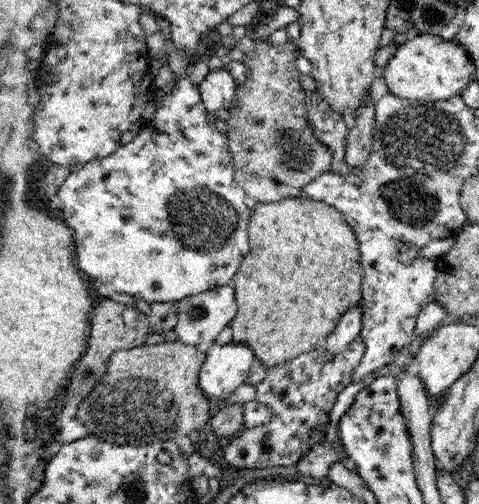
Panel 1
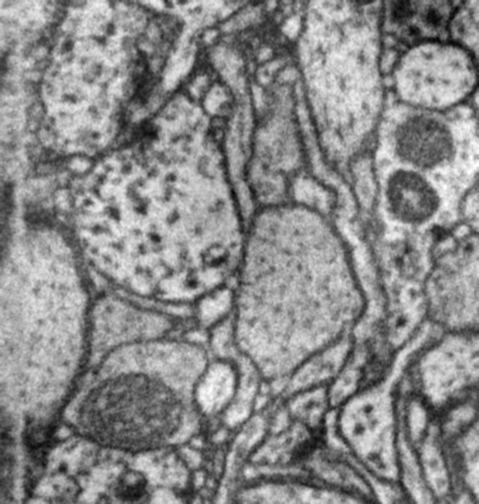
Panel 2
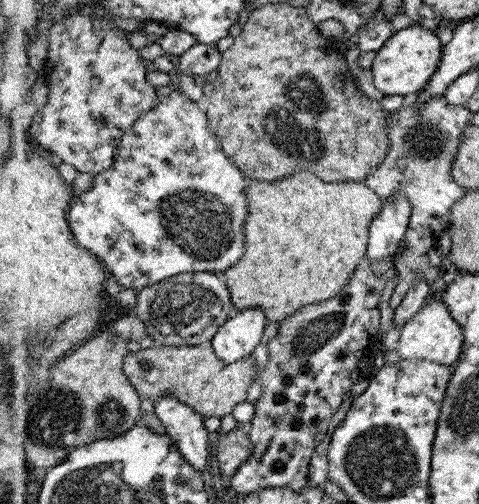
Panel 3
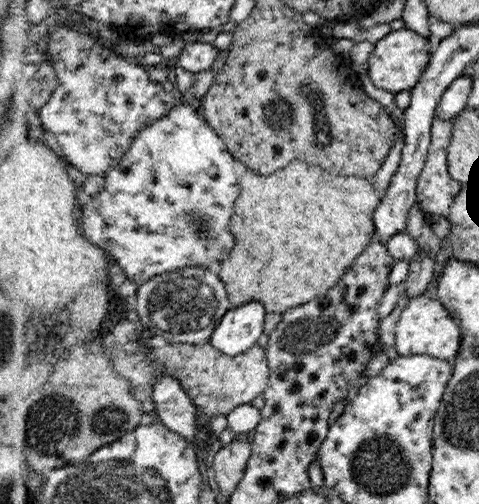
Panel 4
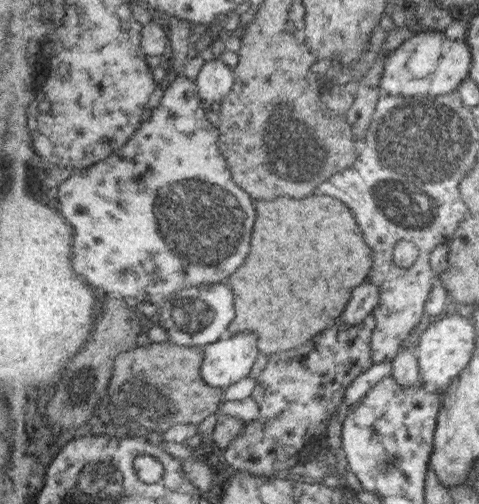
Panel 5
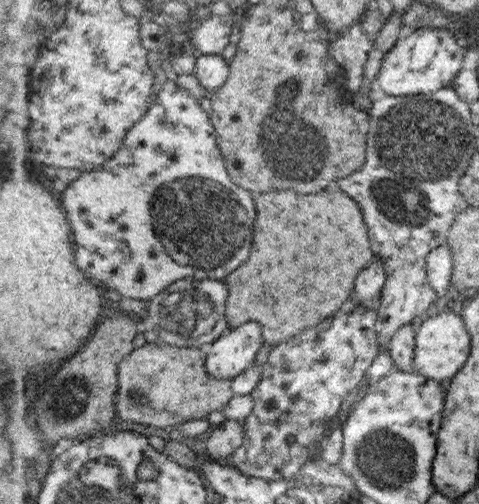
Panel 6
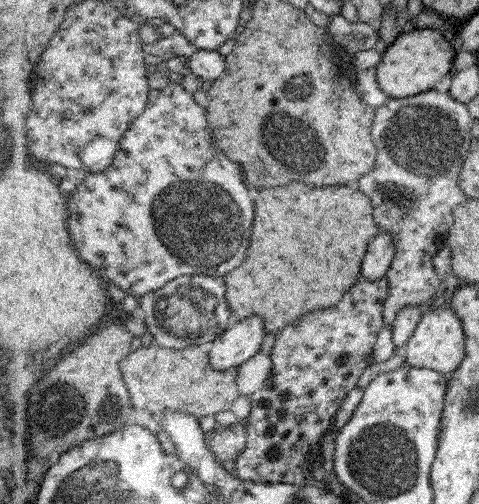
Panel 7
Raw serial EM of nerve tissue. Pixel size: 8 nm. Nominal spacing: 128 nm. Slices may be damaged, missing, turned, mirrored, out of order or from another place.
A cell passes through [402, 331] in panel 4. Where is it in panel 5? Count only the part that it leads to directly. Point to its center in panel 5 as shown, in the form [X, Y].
[446, 349]

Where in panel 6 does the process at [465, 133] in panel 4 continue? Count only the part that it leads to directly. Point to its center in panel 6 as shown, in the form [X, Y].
[477, 185]

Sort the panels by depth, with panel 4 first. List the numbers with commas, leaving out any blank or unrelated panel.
4, 3, 7, 6, 5, 1, 2

